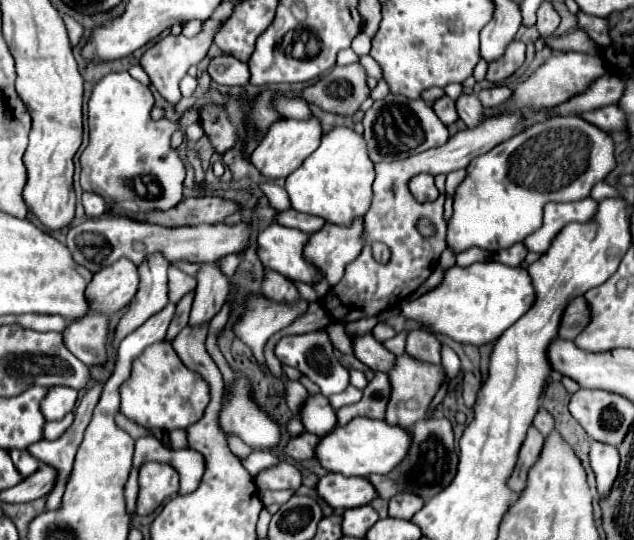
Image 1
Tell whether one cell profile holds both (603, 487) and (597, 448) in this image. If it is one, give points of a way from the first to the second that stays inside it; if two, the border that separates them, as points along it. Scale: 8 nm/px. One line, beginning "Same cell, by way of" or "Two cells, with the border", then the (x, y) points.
Same cell, by way of (600, 463)

